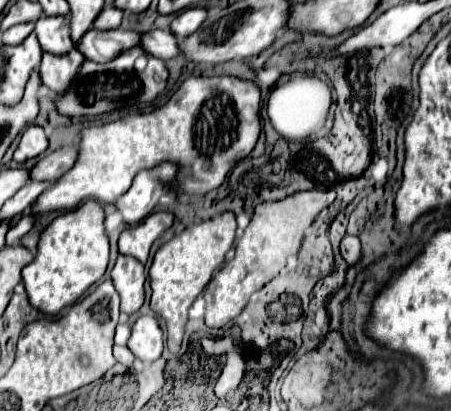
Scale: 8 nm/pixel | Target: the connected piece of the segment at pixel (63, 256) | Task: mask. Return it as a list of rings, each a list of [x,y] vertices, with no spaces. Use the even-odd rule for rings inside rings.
[[[86,200],[78,208],[56,216],[40,234],[34,260],[22,270],[24,286],[44,314],[58,314],[64,306],[72,306],[94,282],[98,282],[108,266],[108,236],[104,230],[104,208],[96,200]]]

